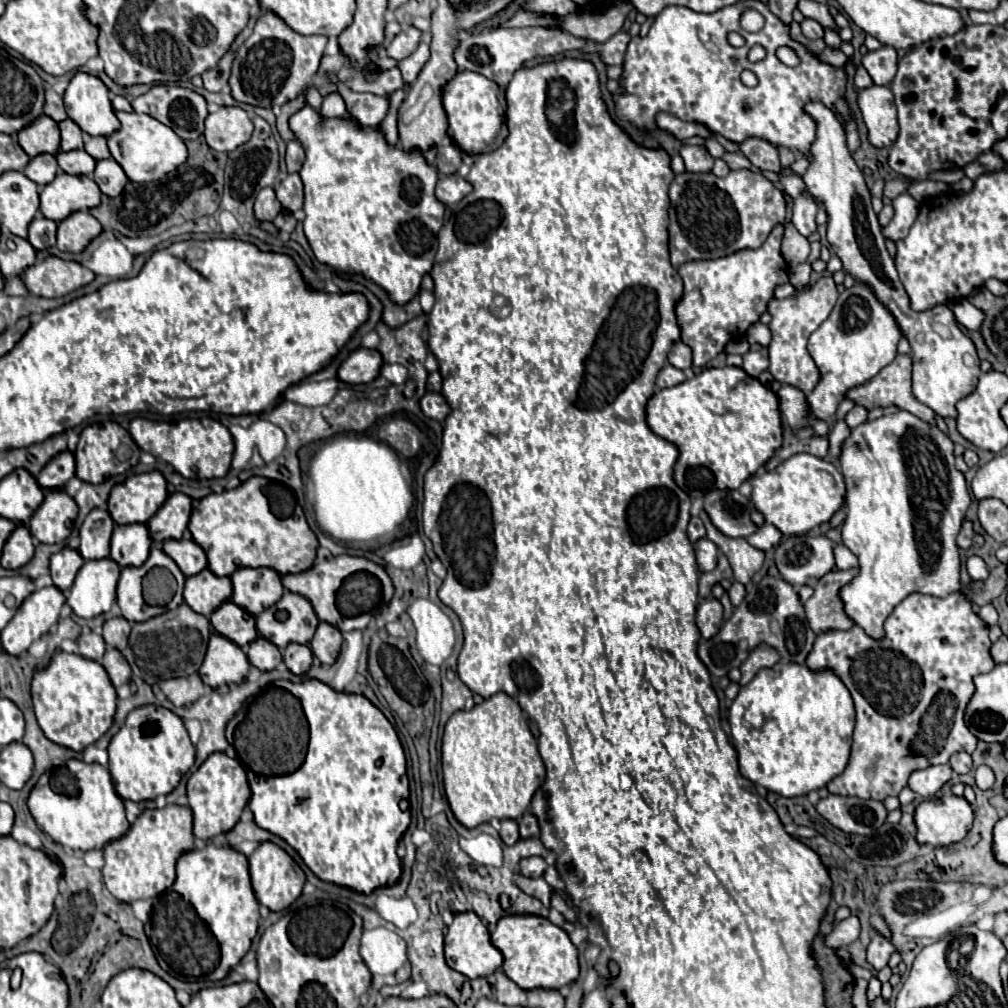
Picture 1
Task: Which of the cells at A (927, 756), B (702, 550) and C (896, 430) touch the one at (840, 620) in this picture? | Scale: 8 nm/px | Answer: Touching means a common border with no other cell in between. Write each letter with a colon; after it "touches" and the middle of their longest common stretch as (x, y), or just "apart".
A: touches (834, 629)
B: apart
C: touches (842, 601)

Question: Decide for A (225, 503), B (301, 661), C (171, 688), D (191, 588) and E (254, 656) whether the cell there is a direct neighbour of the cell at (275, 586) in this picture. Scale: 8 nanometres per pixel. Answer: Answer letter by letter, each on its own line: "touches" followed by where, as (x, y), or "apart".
A: touches (256, 567)
B: apart
C: apart
D: touches (231, 587)
E: apart

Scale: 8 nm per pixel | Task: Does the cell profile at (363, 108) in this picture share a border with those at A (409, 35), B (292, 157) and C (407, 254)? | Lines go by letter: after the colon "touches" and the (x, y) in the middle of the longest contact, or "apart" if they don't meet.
A: apart
B: apart
C: touches (364, 124)

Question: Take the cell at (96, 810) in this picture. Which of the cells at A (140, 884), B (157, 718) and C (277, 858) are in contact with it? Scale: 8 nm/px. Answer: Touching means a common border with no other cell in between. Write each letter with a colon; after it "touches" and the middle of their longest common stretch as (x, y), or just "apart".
A: touches (117, 837)
B: touches (114, 784)
C: apart

